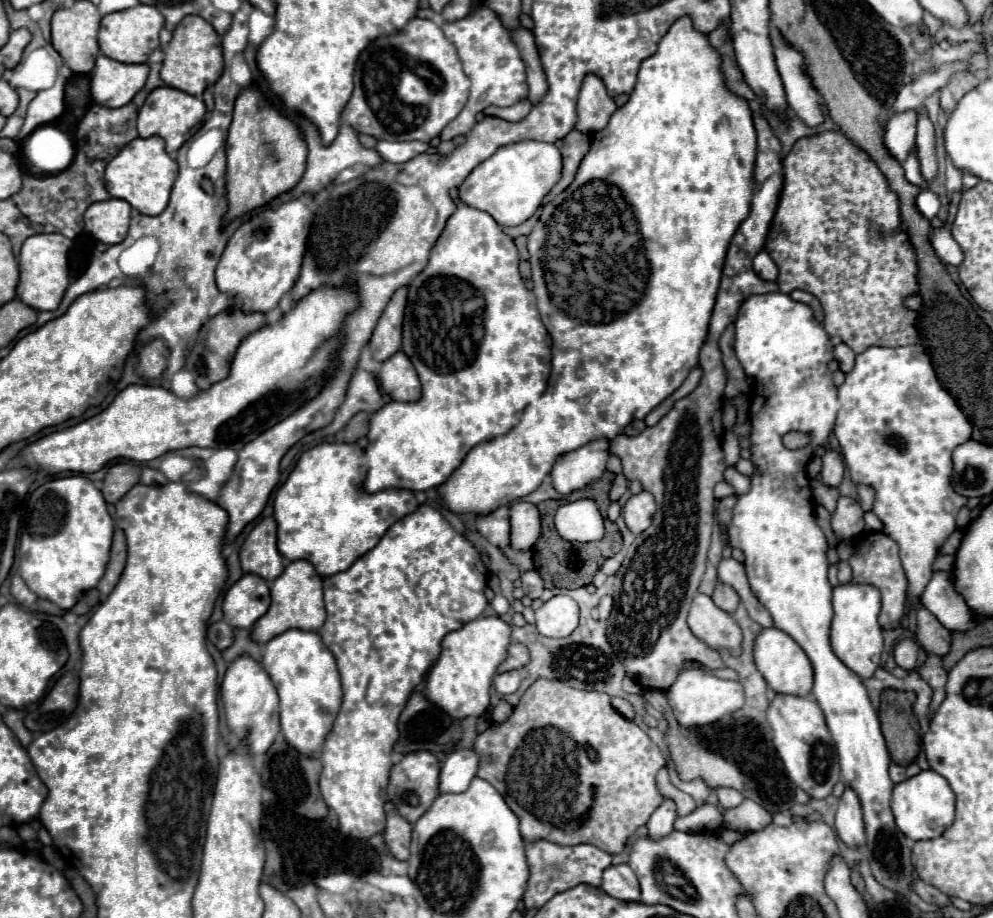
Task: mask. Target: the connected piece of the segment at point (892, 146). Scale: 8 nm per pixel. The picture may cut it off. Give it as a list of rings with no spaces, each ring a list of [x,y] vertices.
[[[916,111],[892,115],[884,127],[884,147],[898,161],[906,161],[916,145]]]

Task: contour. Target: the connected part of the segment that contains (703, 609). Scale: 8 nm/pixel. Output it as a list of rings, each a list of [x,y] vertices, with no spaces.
[[[698,593],[694,597],[688,613],[688,625],[692,633],[708,643],[712,649],[730,649],[734,655],[740,653],[742,629],[730,613],[720,611],[720,607],[712,603],[710,595]]]

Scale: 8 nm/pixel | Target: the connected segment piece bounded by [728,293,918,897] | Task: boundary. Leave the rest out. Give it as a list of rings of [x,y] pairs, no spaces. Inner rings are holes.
[[[784,293],[748,297],[738,311],[738,319],[734,327],[736,327],[736,357],[742,363],[744,371],[754,379],[756,385],[770,385],[774,389],[766,389],[764,409],[752,419],[752,433],[750,433],[752,461],[758,465],[758,473],[752,477],[750,493],[740,495],[734,507],[732,525],[728,531],[730,545],[740,547],[744,551],[746,555],[744,565],[746,565],[752,593],[770,611],[774,625],[780,631],[788,633],[804,649],[804,653],[808,655],[814,667],[814,687],[812,687],[814,699],[824,711],[826,725],[836,743],[842,779],[858,795],[860,805],[862,805],[864,827],[866,827],[866,847],[868,847],[864,853],[870,863],[870,871],[880,885],[906,897],[912,891],[914,881],[918,879],[914,865],[912,865],[912,841],[904,833],[898,831],[894,817],[892,817],[890,797],[892,797],[894,783],[888,777],[890,755],[888,755],[882,731],[880,731],[878,717],[868,699],[866,687],[862,685],[862,679],[834,655],[830,647],[830,621],[832,621],[834,611],[832,611],[832,587],[828,583],[828,565],[830,565],[826,559],[828,543],[826,543],[822,529],[814,521],[812,489],[810,489],[806,467],[804,467],[808,459],[812,457],[812,451],[818,445],[828,443],[828,435],[832,433],[834,419],[838,413],[836,387],[832,385],[832,377],[828,369],[828,361],[832,361],[834,345],[832,345],[832,339],[826,335],[822,323],[814,319],[810,307],[804,303],[792,301],[790,295],[784,295]],[[794,429],[804,429],[810,435],[810,443],[802,449],[790,451],[784,447],[782,437]]]

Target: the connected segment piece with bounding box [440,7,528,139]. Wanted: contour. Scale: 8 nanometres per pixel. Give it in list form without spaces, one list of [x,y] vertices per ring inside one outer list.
[[[486,7],[472,9],[470,15],[466,15],[464,19],[444,23],[442,31],[454,43],[458,57],[464,65],[464,73],[472,83],[470,97],[468,103],[464,105],[464,111],[460,111],[460,115],[452,123],[448,123],[448,127],[444,127],[440,135],[440,139],[454,139],[458,135],[466,135],[476,123],[476,115],[482,113],[488,105],[510,107],[520,99],[528,97],[528,85],[526,85],[526,71],[518,47],[512,43],[508,29],[500,23],[494,11]]]

